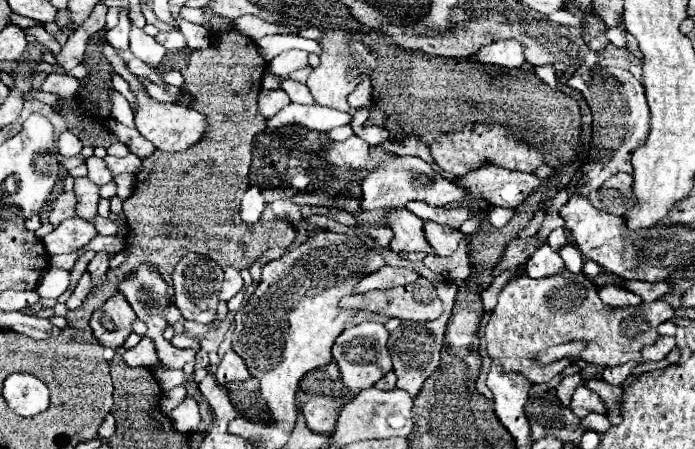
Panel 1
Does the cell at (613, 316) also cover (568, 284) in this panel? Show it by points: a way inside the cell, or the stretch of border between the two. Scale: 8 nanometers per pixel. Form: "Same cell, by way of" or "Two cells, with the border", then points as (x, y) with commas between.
Same cell, by way of (582, 310)

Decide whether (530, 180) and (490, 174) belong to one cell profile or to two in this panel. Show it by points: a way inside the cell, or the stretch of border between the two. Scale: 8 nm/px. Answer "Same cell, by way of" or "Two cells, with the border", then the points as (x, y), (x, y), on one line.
Same cell, by way of (497, 180)

